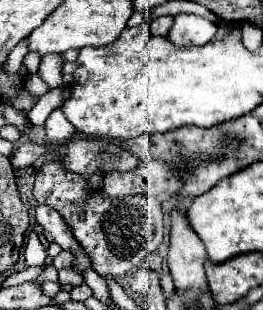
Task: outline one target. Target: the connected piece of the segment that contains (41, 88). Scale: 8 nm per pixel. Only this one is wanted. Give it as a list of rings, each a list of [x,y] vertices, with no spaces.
[[[34,74],[34,76],[28,76],[26,80],[24,80],[24,88],[30,92],[30,94],[34,94],[34,96],[42,96],[42,94],[46,94],[48,92],[48,86],[42,82],[42,78],[38,76],[38,74]]]

